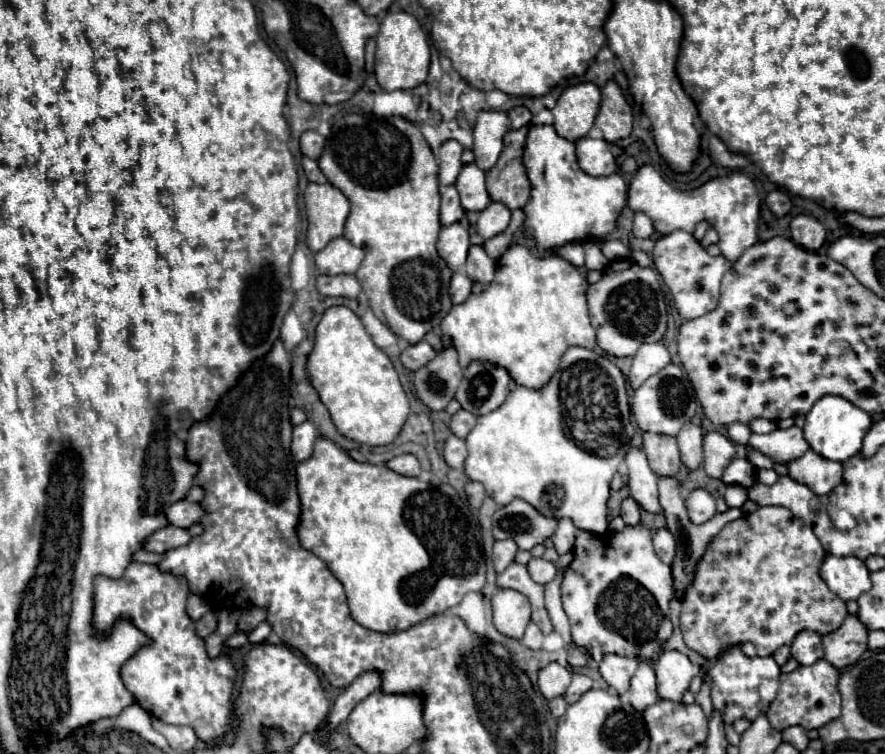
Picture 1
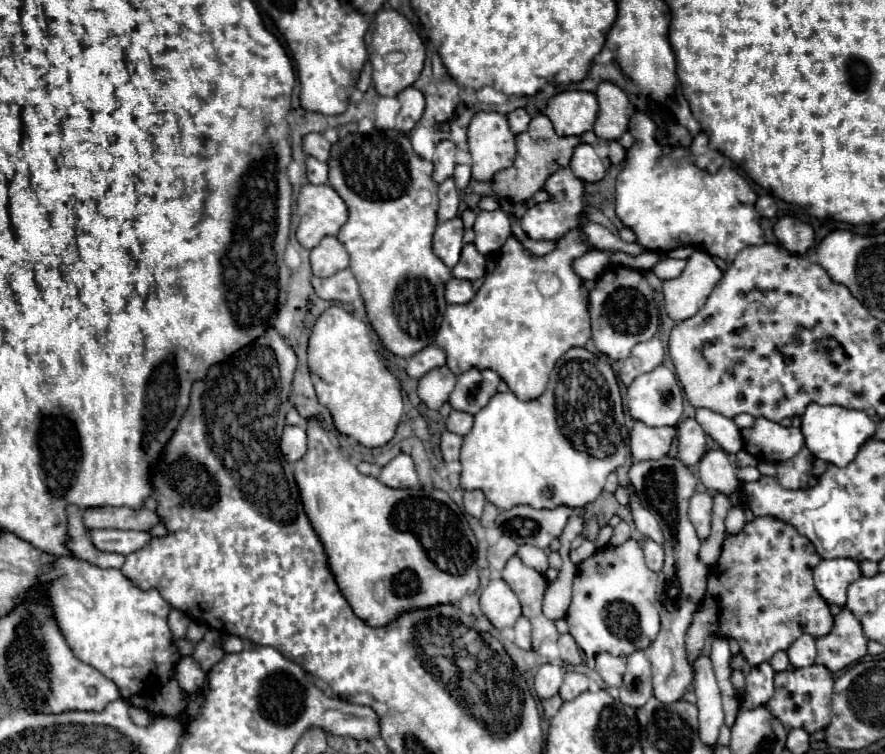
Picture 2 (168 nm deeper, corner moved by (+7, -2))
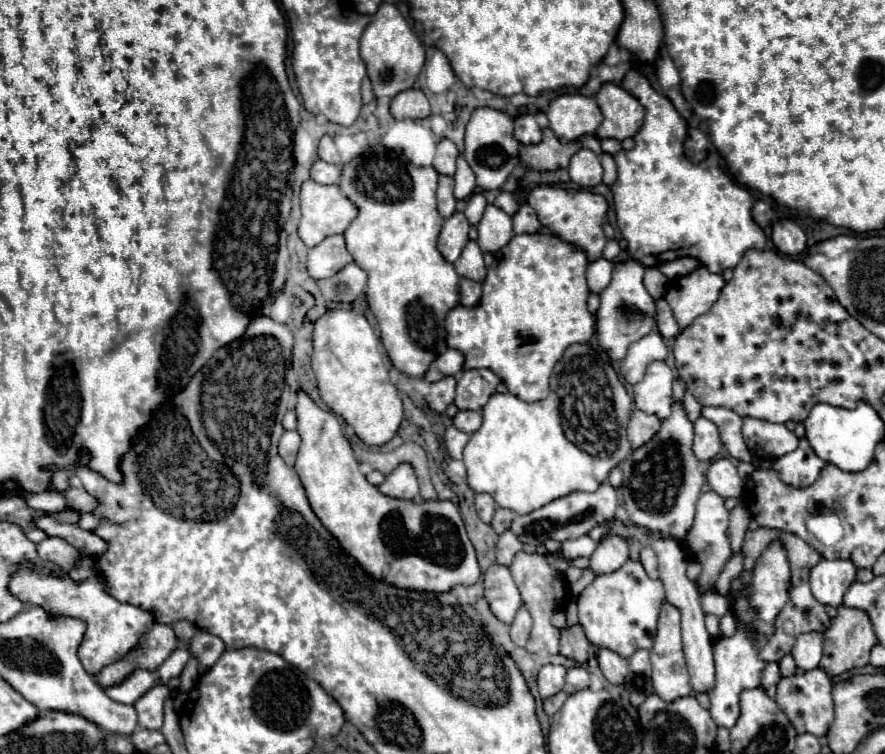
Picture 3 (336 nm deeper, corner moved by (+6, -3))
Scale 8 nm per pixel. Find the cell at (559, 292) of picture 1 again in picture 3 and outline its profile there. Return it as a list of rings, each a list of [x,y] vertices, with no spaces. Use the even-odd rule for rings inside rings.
[[[515,235],[503,249],[499,267],[487,271],[483,281],[483,297],[475,307],[455,307],[449,311],[445,329],[447,345],[467,355],[465,369],[491,369],[511,395],[523,401],[541,401],[549,395],[549,377],[553,365],[563,351],[573,343],[587,343],[595,333],[595,317],[587,311],[589,287],[585,281],[587,257],[583,251],[575,251],[569,243],[553,235]]]

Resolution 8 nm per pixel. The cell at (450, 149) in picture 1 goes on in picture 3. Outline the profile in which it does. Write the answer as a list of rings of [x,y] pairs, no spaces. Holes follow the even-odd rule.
[[[449,139],[439,141],[435,163],[433,163],[433,167],[437,169],[437,173],[441,173],[441,175],[453,175],[455,173],[455,159],[457,159],[457,147],[455,147],[455,143],[449,141]]]

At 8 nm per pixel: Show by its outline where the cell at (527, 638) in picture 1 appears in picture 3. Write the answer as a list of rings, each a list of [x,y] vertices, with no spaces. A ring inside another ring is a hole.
[[[521,607],[513,619],[513,623],[509,625],[509,635],[513,639],[515,645],[519,647],[525,647],[527,639],[529,639],[529,633],[531,633],[531,627],[533,627],[533,619],[529,615],[529,611],[525,607]]]

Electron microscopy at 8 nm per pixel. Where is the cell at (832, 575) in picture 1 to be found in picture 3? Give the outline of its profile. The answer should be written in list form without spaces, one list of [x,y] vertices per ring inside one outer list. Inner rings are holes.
[[[821,559],[811,569],[811,591],[813,597],[831,607],[839,607],[843,603],[843,595],[849,589],[849,585],[855,581],[855,565],[847,559]]]

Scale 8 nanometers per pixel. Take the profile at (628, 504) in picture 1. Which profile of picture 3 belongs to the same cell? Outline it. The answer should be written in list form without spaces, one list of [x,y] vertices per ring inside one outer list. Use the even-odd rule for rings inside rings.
[[[607,535],[601,539],[597,551],[591,557],[591,571],[595,575],[613,573],[629,559],[629,545],[619,535]]]

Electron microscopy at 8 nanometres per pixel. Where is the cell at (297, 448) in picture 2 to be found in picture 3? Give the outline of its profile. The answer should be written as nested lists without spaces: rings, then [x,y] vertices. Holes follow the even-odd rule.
[[[285,431],[281,441],[279,441],[279,457],[289,465],[293,467],[295,463],[295,457],[297,457],[297,451],[299,451],[299,433],[297,431]]]

